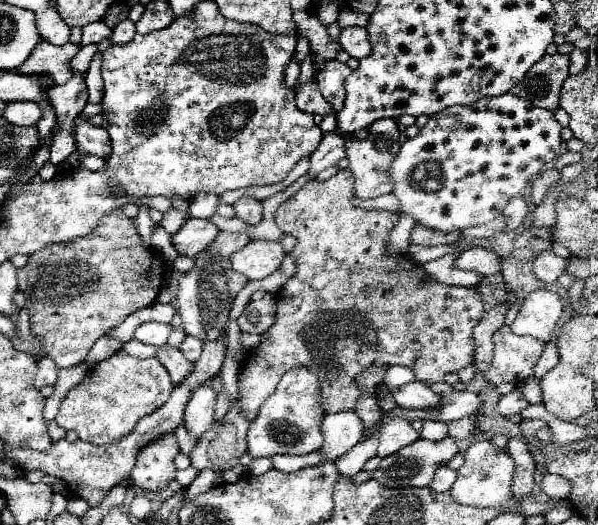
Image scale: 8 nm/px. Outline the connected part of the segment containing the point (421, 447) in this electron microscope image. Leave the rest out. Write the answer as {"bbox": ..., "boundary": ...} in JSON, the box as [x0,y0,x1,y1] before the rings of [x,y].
{"bbox":[374,438,456,488],"boundary":[[[418,438],[416,442],[408,444],[406,448],[382,458],[382,464],[380,468],[374,472],[374,478],[382,484],[382,486],[388,486],[388,488],[402,488],[402,486],[430,486],[432,478],[434,478],[434,472],[440,468],[440,466],[446,466],[452,456],[456,454],[456,444],[454,440],[450,438],[442,438],[438,442],[430,442],[430,440],[422,440]]]}

